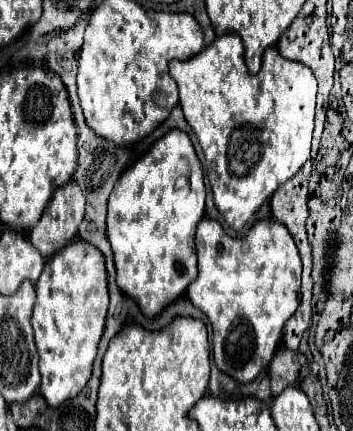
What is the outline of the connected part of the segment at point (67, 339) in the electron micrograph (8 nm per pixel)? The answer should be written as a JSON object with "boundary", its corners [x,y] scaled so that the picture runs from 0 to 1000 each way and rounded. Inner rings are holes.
{"boundary":[[[212,555],[127,610],[99,666],[105,703],[88,745],[116,828],[110,907],[139,940],[167,940],[173,930],[212,921],[258,875],[309,712],[297,596],[263,564]]]}

